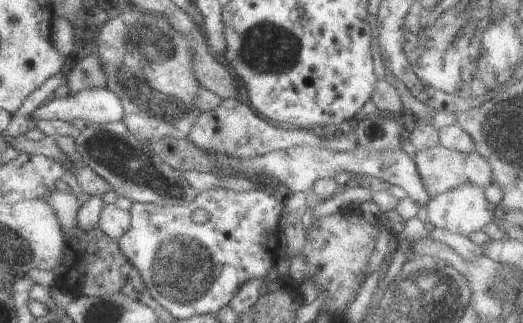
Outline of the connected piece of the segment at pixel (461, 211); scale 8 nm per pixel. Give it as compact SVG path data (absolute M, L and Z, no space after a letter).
M465 184L430 198L426 205L426 221L432 228L470 239L478 238L494 213L494 207L483 199L483 190L482 186Z

